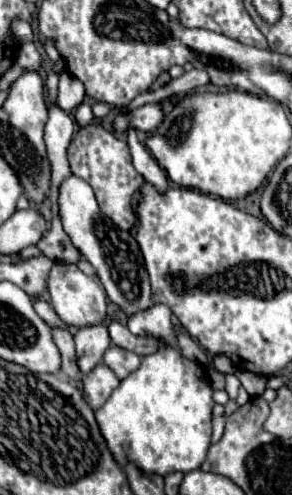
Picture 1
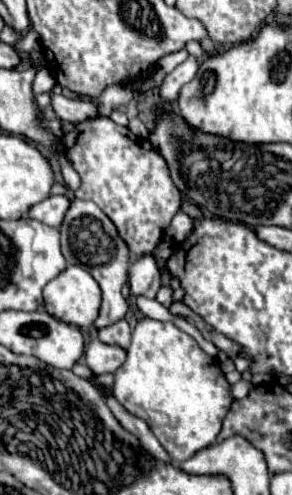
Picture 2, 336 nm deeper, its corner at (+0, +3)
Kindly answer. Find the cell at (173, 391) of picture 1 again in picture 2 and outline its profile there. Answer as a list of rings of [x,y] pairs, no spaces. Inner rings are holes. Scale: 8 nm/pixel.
[[[143,318],[133,330],[125,364],[115,372],[113,396],[129,414],[147,422],[175,462],[183,462],[215,442],[233,402],[229,390],[219,362],[207,356],[189,334],[173,322]],[[159,416],[165,418],[163,424]]]

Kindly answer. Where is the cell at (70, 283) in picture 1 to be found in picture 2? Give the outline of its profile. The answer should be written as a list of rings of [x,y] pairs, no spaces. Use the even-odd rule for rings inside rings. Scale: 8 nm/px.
[[[67,266],[57,278],[53,278],[45,288],[43,288],[43,298],[45,298],[45,310],[73,326],[91,326],[99,314],[101,306],[101,288],[95,284],[95,278],[83,270],[81,266]]]

